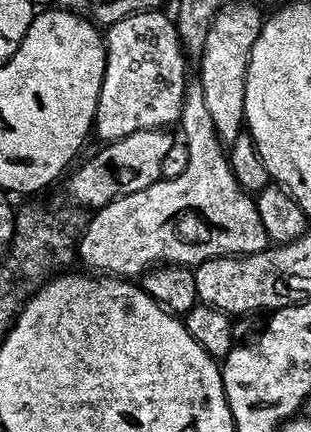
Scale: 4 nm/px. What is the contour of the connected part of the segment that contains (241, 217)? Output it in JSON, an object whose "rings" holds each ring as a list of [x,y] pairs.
{"rings":[[[197,80],[191,81],[186,87],[181,126],[181,137],[190,148],[190,159],[188,168],[180,176],[162,178],[140,192],[126,194],[106,206],[97,207],[91,213],[94,214],[91,218],[89,215],[76,251],[80,262],[82,258],[83,264],[87,266],[87,271],[134,280],[147,273],[151,264],[177,264],[195,268],[209,258],[256,253],[271,245],[268,232],[264,228],[264,220],[260,218],[258,203],[234,175],[224,143],[218,137],[212,115],[204,102],[204,88]]]}

